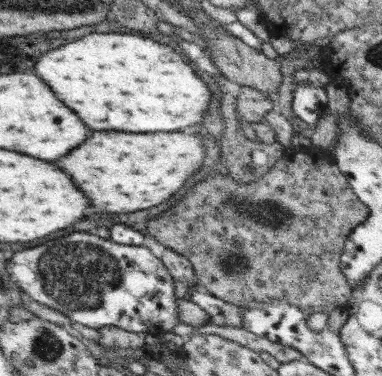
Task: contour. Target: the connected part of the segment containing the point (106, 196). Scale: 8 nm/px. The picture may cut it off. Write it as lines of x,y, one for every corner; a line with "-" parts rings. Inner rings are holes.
102,130
92,132
84,146
78,146
70,154
62,156
60,160
56,160
56,164
72,176
72,180
78,184
80,190
84,190
94,206
104,208
104,212
134,212
158,206
174,196
174,192
180,192
180,188
184,188
184,184
190,180
190,174
194,176
198,172
204,156
204,142
194,134
118,134
112,130

